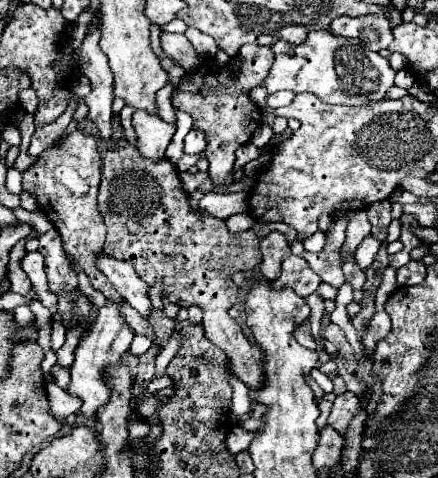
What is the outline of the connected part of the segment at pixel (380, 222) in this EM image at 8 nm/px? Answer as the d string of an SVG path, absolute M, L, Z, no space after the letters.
M386 199L384 203L374 203L366 209L368 213L368 219L372 223L372 235L380 241L386 239L386 227L390 225L392 221L390 201Z

